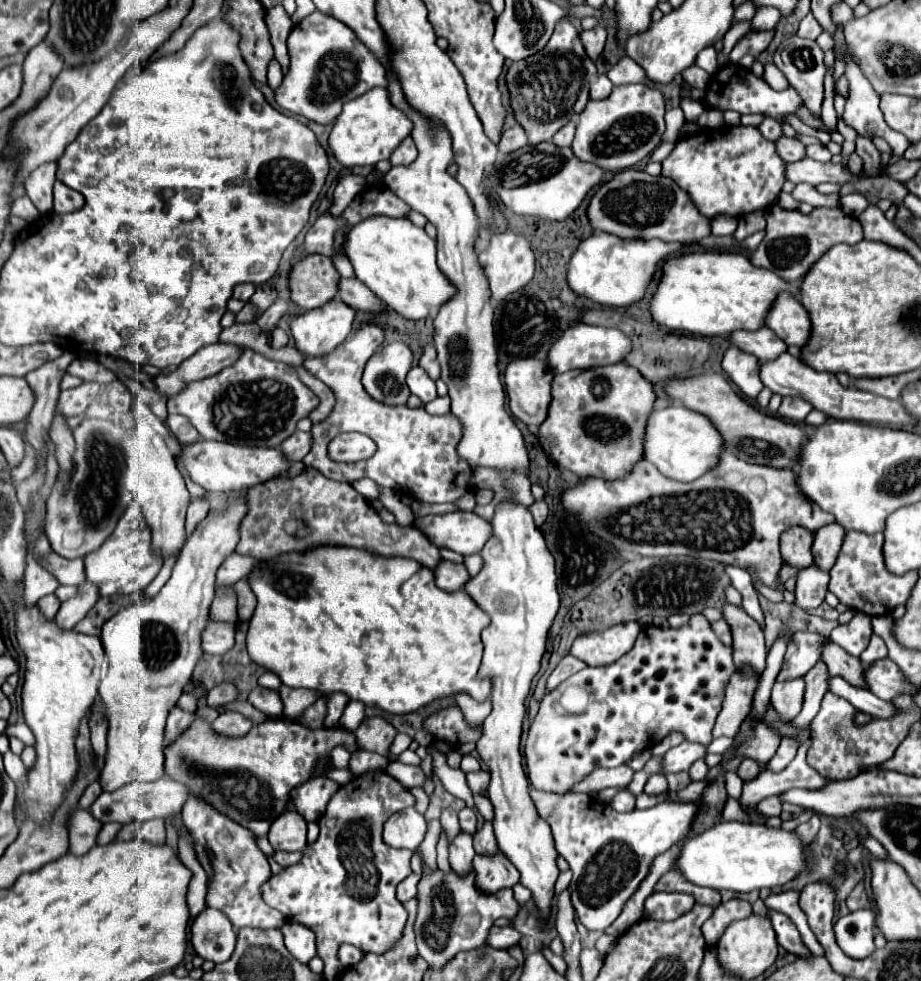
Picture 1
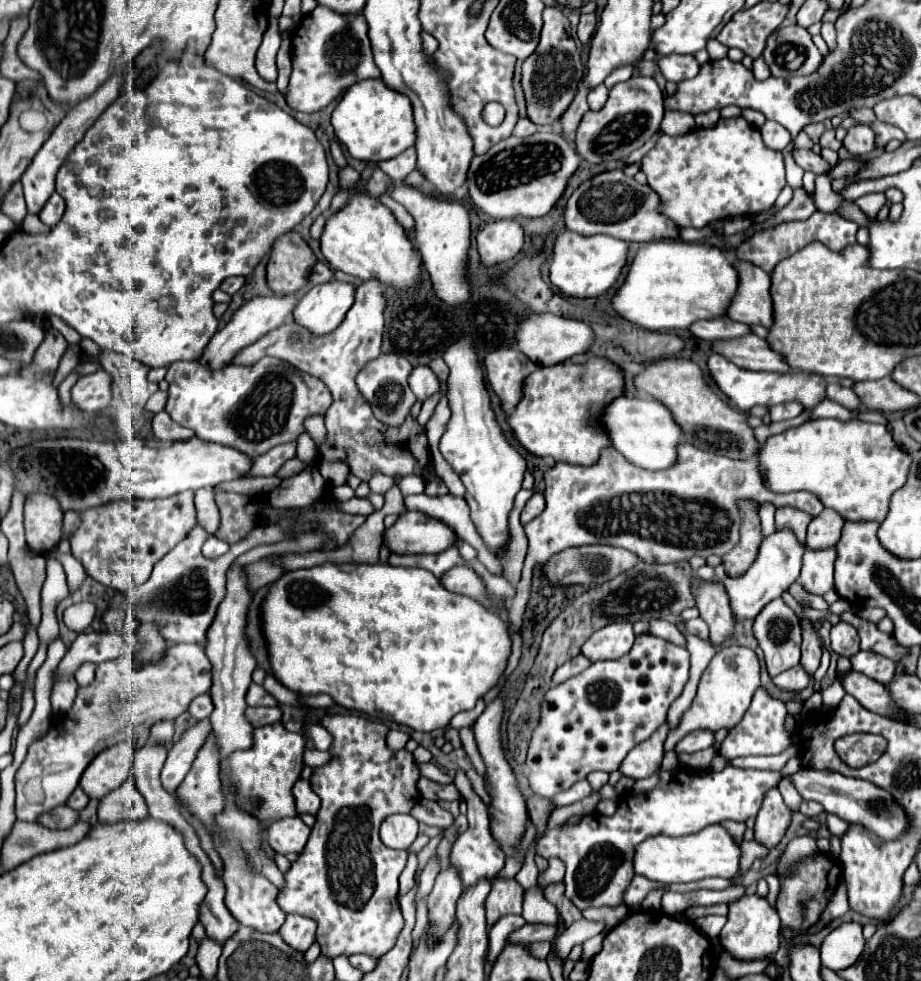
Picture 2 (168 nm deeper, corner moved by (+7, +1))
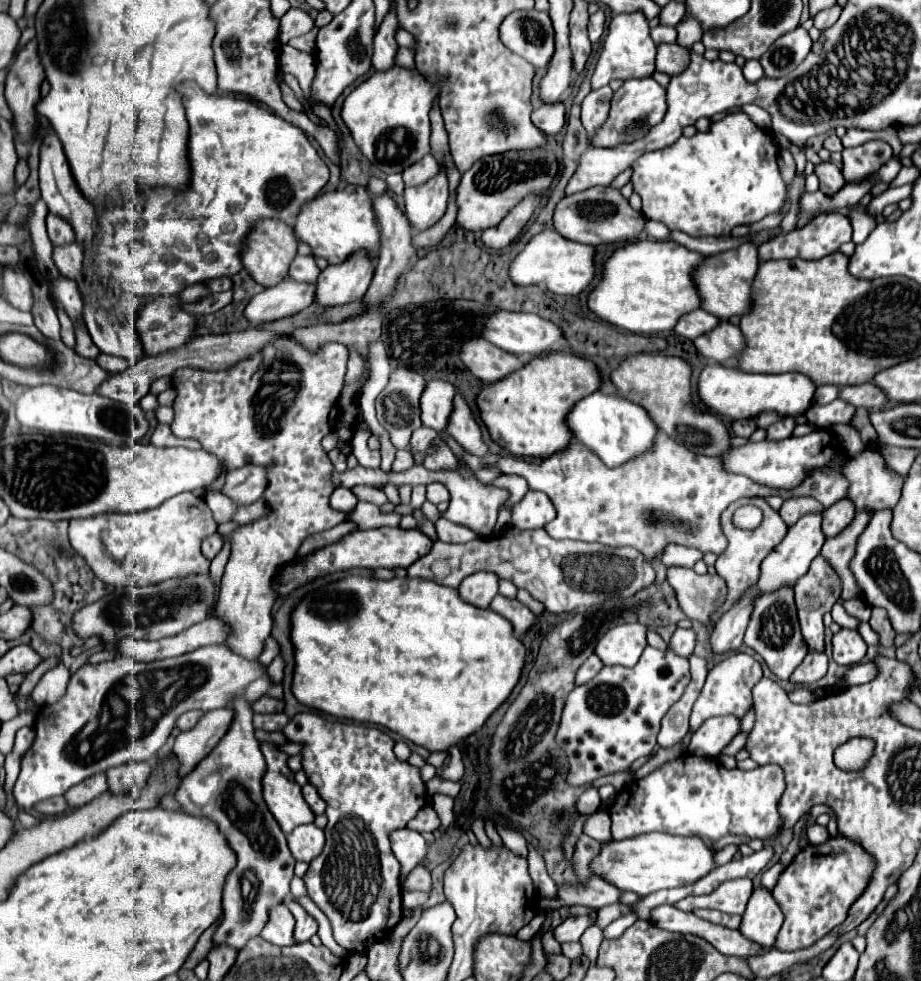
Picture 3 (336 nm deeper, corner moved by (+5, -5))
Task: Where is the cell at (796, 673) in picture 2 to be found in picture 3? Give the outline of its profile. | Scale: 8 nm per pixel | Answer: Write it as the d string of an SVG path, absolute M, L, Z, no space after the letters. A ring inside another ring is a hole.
M809 652L805 660L795 668L789 680L795 684L815 684L825 676L825 672L827 672L827 656Z

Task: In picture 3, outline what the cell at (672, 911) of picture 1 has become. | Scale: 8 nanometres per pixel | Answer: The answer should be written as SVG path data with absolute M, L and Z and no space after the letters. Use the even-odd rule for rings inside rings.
M749 878L739 880L727 880L717 890L705 896L689 896L677 902L675 906L685 912L693 912L697 908L713 908L725 914L743 914L747 900L751 896L753 882Z

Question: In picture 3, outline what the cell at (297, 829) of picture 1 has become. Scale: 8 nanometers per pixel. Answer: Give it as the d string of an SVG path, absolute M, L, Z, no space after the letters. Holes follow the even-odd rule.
M315 824L297 826L287 836L287 846L291 854L295 856L295 860L303 860L303 862L311 862L323 850L323 844L325 844L323 830L319 830Z

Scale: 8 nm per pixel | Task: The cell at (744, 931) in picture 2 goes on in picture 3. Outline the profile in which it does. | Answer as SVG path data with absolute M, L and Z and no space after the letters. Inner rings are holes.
M757 888L749 898L739 932L747 940L761 944L761 948L773 948L781 924L783 924L783 912L779 910L771 892L765 888Z

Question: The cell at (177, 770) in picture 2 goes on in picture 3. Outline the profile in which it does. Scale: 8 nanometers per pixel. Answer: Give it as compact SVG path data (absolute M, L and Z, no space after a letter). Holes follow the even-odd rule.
M227 708L205 712L199 724L175 738L173 754L179 762L179 780L189 774L221 740L233 720L233 712Z

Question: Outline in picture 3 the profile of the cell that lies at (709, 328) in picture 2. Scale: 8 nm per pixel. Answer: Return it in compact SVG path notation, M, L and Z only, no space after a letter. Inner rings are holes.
M695 310L695 312L689 312L687 316L683 316L677 326L675 326L675 332L679 336L685 336L689 340L695 340L697 336L701 334L707 334L711 332L713 328L717 328L721 324L721 318L705 312L705 310Z

